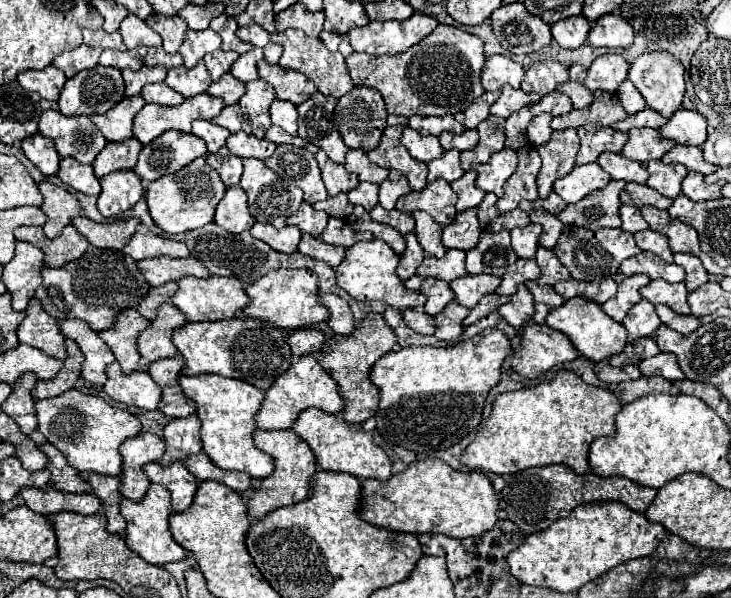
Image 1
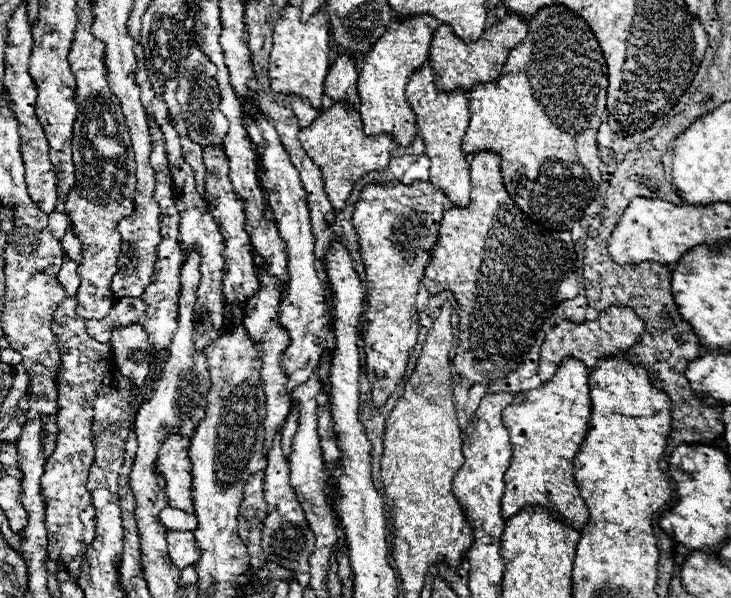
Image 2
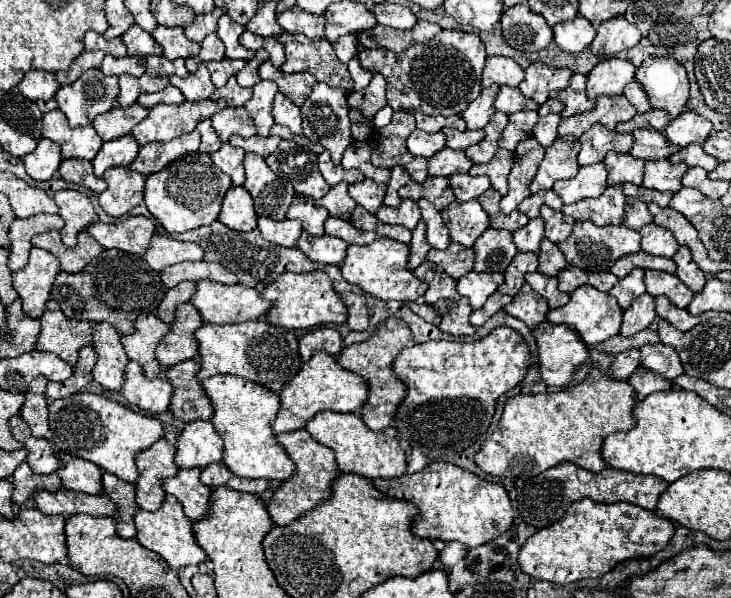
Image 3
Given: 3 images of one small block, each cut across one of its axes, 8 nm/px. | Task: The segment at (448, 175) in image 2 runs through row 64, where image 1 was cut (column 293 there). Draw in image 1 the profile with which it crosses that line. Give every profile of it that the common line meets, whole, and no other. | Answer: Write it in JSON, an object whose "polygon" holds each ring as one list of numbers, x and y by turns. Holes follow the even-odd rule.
{"polygon":[[306,408,292,424,292,430,312,448,316,464,322,470,346,472,356,478,376,478,376,480,388,480,392,474,392,462,384,454,384,450,374,444,372,434,362,430,360,424,350,424,342,420,340,414,326,414,318,408]]}

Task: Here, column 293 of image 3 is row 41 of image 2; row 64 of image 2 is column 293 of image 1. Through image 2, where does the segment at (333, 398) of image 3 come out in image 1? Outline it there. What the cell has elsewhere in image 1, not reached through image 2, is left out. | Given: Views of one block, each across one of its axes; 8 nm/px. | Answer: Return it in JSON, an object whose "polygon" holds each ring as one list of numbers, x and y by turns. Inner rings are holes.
{"polygon":[[302,356,298,362,290,364,290,368,278,376,278,380,274,380,274,384,264,392,264,400,256,414,256,426,260,430,286,430,294,424,298,414,310,406,320,408,328,414,338,414,344,408,344,402,338,394,336,382,318,364,318,360,314,356]]}

